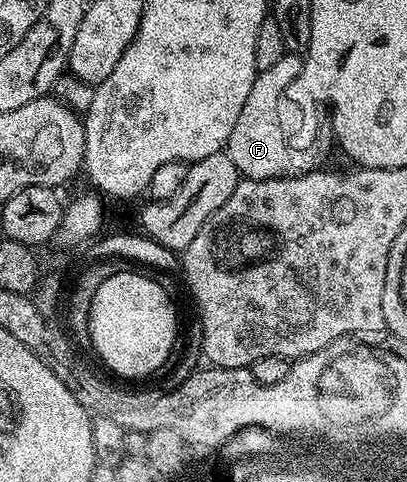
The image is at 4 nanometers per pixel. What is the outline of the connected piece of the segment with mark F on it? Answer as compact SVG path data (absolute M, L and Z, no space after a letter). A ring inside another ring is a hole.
M284 53L281 58L277 60L273 64L273 66L269 66L268 70L265 71L258 71L255 75L255 80L253 82L253 87L251 90L249 90L249 97L245 100L245 104L241 108L240 117L237 118L237 123L235 126L233 126L233 132L230 135L230 137L227 140L227 146L226 146L226 153L229 158L233 158L233 166L237 166L237 170L239 171L240 177L249 179L249 180L272 180L273 178L281 178L282 176L298 176L300 175L301 168L298 168L297 165L295 165L295 156L293 153L291 153L291 148L286 143L289 139L292 140L295 144L305 144L305 146L315 146L315 120L313 118L305 118L305 122L303 120L293 120L293 118L289 118L289 114L287 114L287 118L285 118L285 114L279 114L281 112L281 102L283 102L283 90L285 90L285 86L289 84L289 80L295 76L295 74L298 74L297 70L303 69L303 63L304 59L298 54L298 53Z

